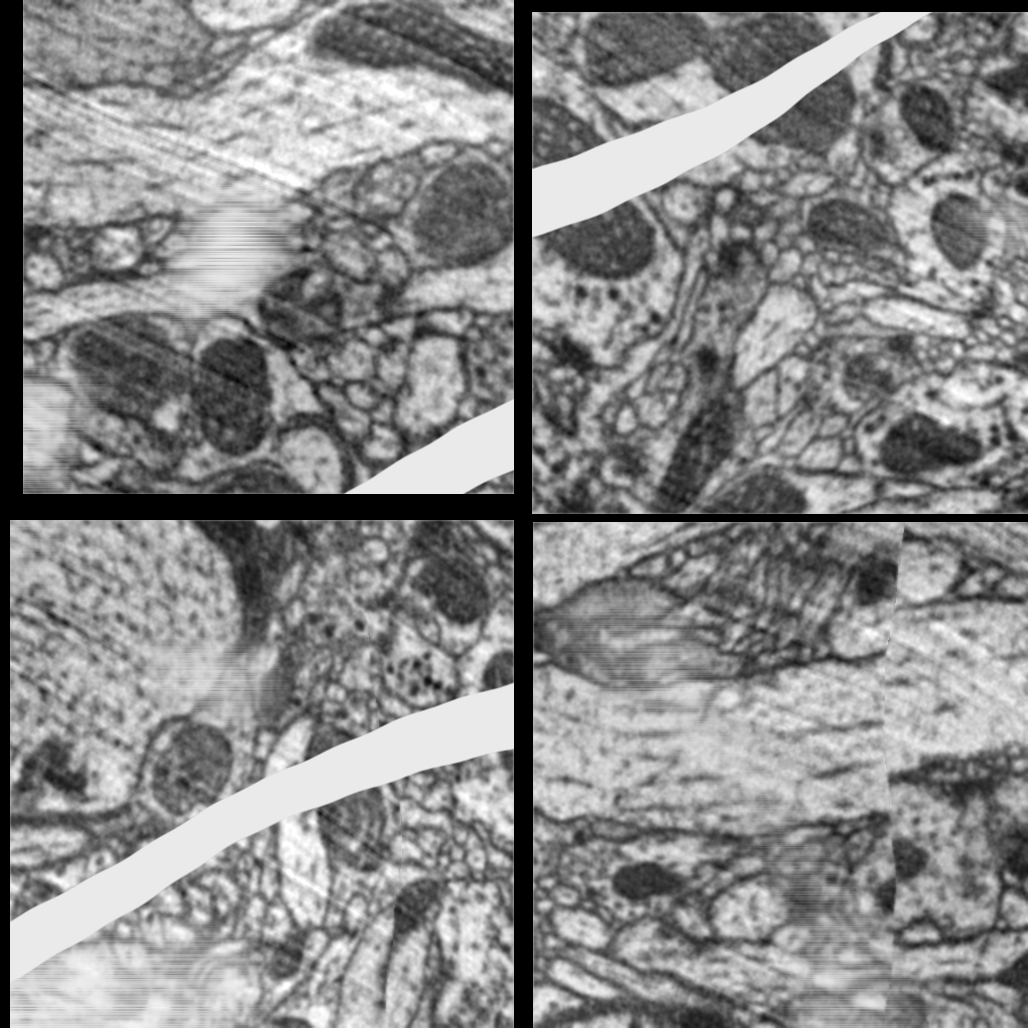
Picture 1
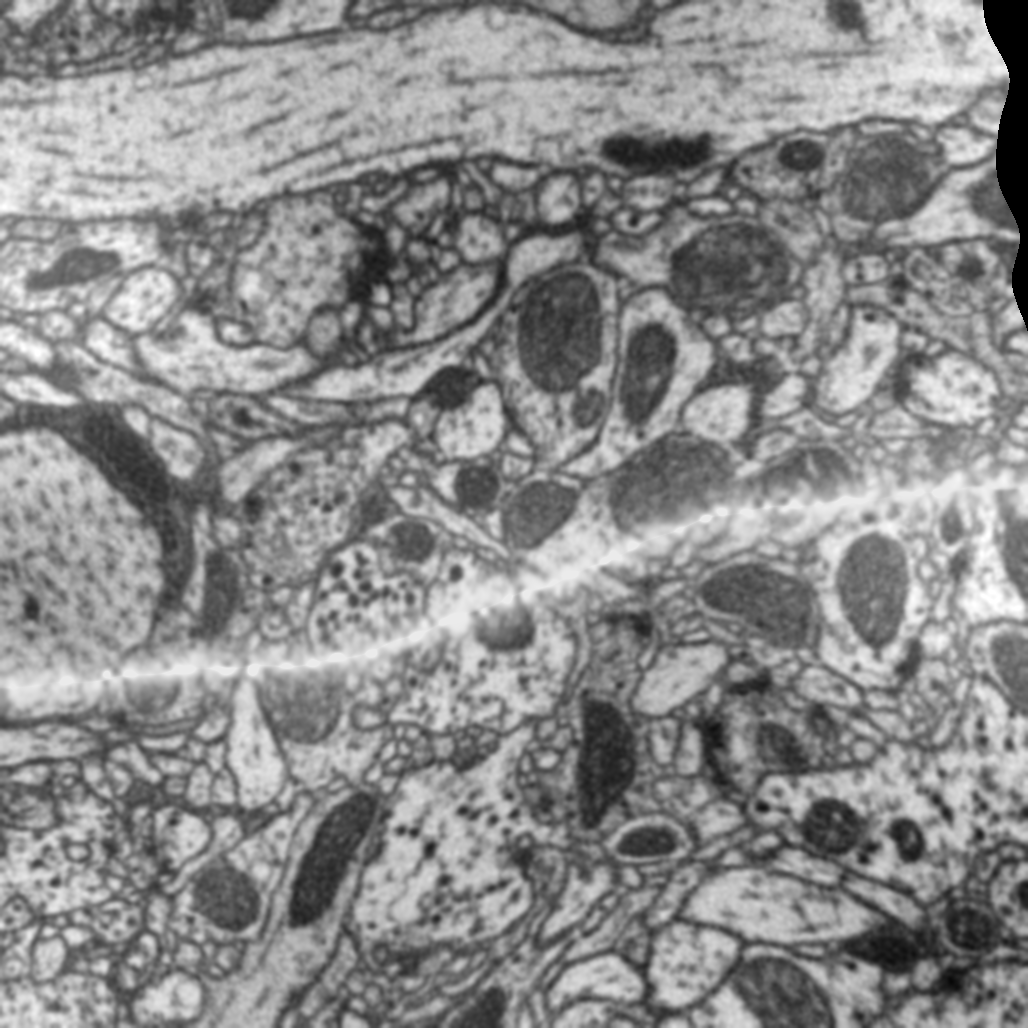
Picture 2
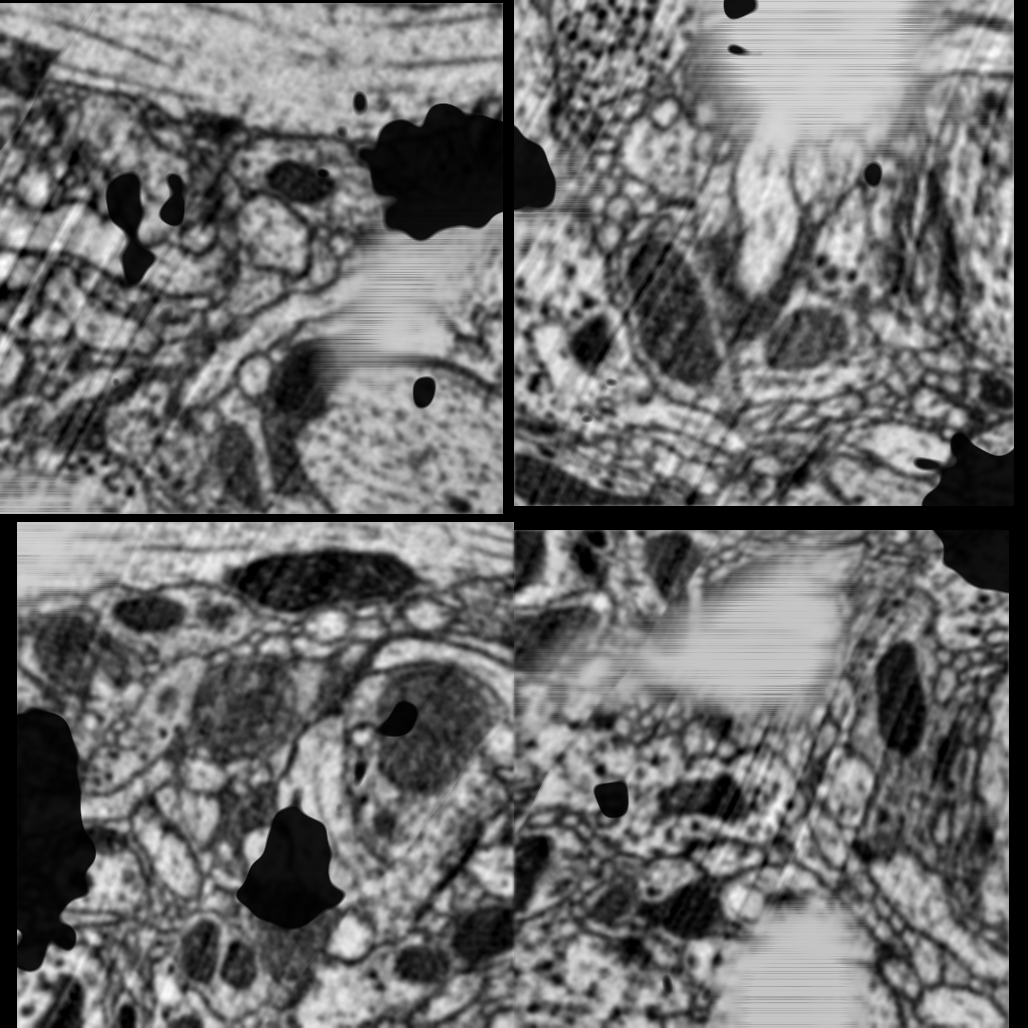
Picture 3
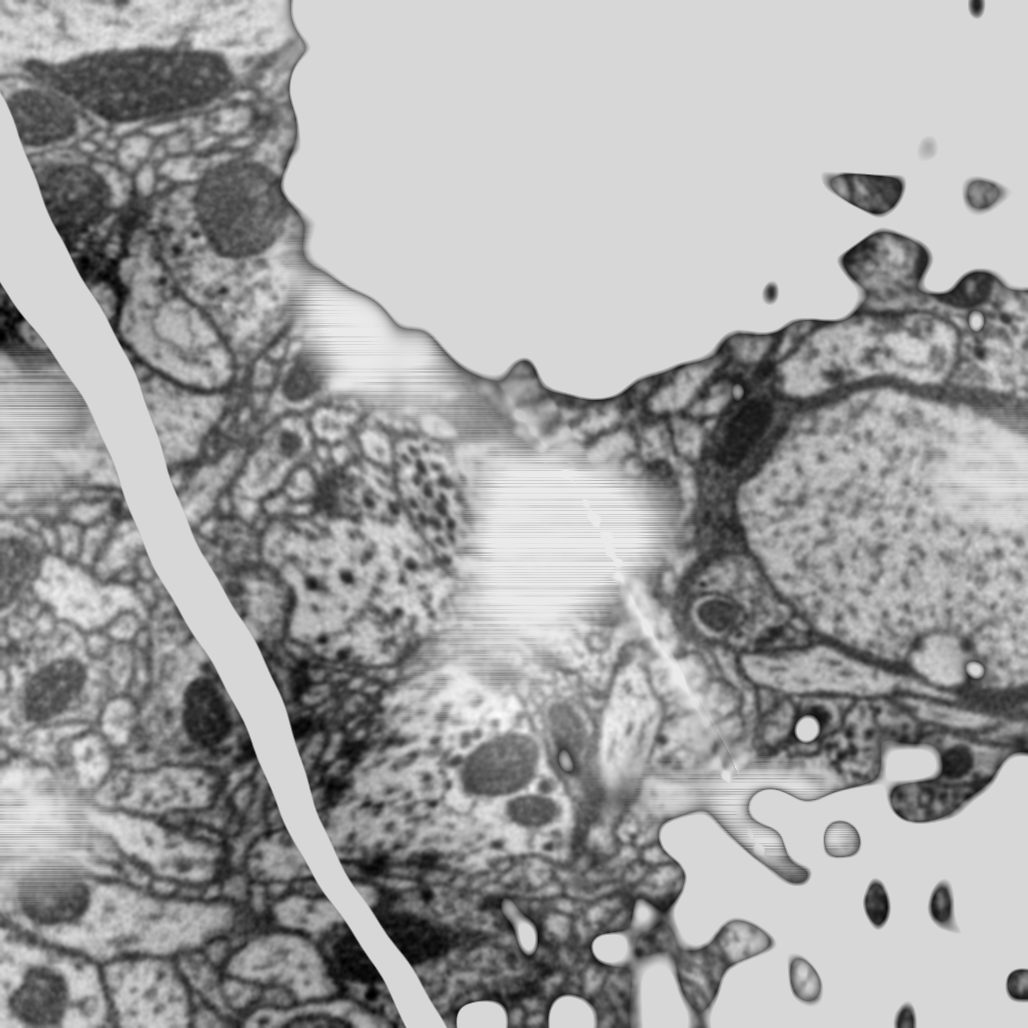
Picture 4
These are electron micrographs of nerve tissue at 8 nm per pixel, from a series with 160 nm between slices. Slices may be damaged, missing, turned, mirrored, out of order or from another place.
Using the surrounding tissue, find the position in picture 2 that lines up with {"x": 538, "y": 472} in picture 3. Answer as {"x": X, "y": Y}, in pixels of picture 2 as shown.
{"x": 466, "y": 1022}

